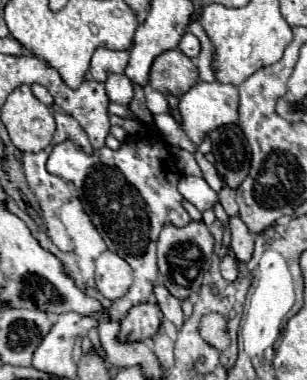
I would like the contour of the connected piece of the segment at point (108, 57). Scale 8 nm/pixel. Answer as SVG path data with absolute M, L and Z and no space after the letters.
M106 47L96 49L96 53L92 55L92 63L90 63L90 77L94 81L104 83L106 77L110 73L124 73L126 65L128 65L128 51L112 51Z

